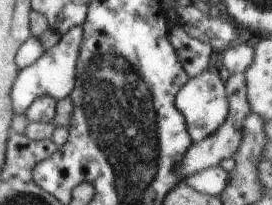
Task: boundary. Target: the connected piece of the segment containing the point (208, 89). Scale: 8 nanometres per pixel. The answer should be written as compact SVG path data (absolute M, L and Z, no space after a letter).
M208 70L200 73L198 77L189 77L188 83L178 91L174 105L186 119L188 133L190 133L193 143L206 139L216 129L222 127L222 123L224 123L229 112L224 77Z

